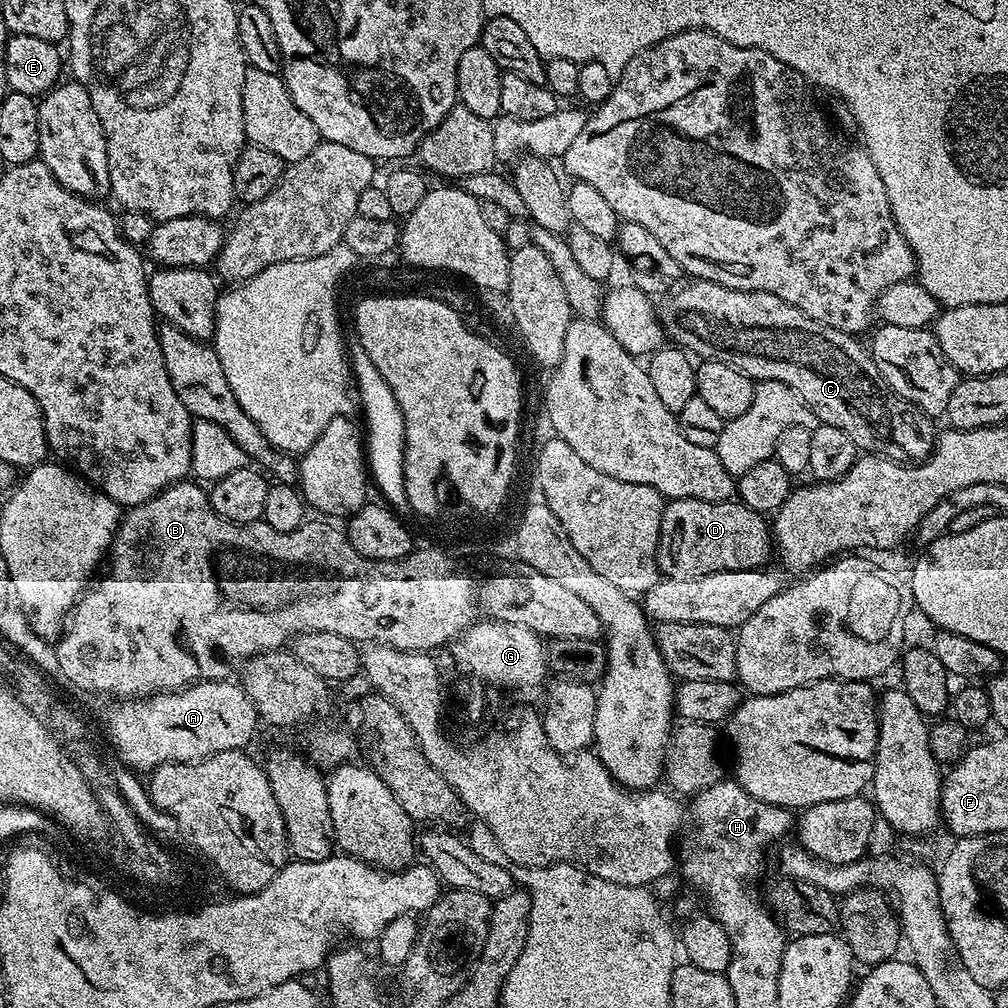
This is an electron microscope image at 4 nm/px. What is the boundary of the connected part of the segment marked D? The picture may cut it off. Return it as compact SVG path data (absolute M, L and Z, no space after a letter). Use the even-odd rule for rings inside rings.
M690 498L665 503L656 551L661 577L681 580L726 570L763 569L773 552L774 536L769 521L742 503L720 500L715 504Z

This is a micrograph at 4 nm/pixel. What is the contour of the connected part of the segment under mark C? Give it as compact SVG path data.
M693 279L688 283L692 284L681 283L658 304L660 324L673 345L700 360L726 362L753 382L782 382L800 397L819 423L846 430L861 453L887 456L897 462L923 462L932 455L938 439L938 428L932 425L935 424L933 417L927 416L911 400L890 394L888 383L882 378L871 351L865 345L863 348L855 335L834 330L769 292L740 292L737 288L727 288L709 280Z

